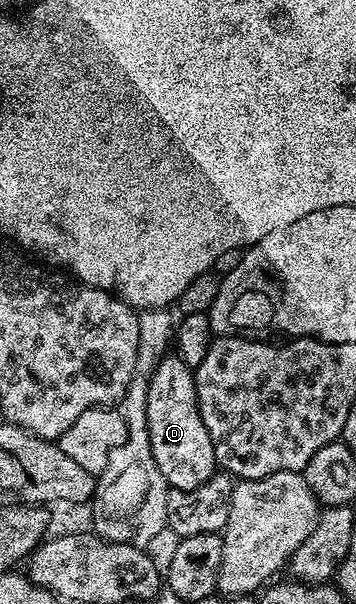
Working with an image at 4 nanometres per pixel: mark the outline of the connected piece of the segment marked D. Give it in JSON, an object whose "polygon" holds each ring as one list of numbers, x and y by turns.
{"polygon":[[176,354,164,355,149,377,147,426,155,466,159,466,170,489,190,492,203,486,203,482,210,480,218,471,211,434,207,434,207,426,203,426,203,418,199,414,194,369,188,368]]}

